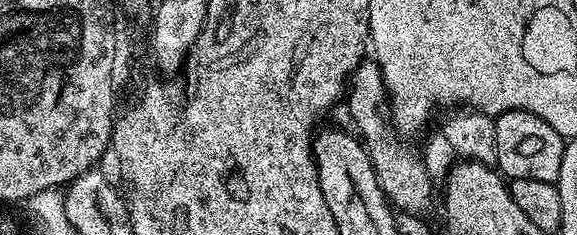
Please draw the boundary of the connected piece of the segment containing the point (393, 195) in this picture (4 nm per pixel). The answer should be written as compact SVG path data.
M373 58L363 59L350 76L346 91L346 103L350 116L358 128L357 133L363 141L373 170L380 182L386 199L397 210L414 216L423 215L432 204L432 187L434 182L425 170L421 155L416 153L400 139L389 117L388 97L382 71L378 61Z

